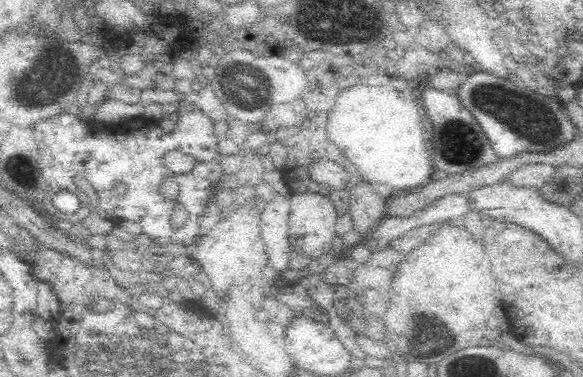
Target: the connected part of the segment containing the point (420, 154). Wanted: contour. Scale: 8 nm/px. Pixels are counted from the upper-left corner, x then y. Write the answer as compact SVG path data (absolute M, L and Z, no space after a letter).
M401 72L372 83L351 85L336 96L335 107L328 112L327 135L343 155L357 168L362 186L375 183L391 185L393 189L413 189L429 183L432 145L425 115L417 95L418 82L407 80Z

